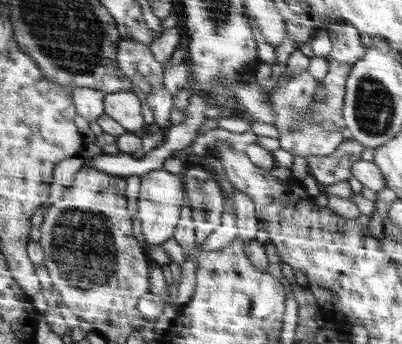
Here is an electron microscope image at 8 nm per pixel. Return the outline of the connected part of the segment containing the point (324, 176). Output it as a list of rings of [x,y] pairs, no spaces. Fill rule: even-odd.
[[[353,138],[344,139],[329,155],[305,157],[308,173],[316,179],[321,188],[351,179],[353,177],[353,174],[349,173],[351,166],[361,159],[361,153],[365,149],[364,145]]]

